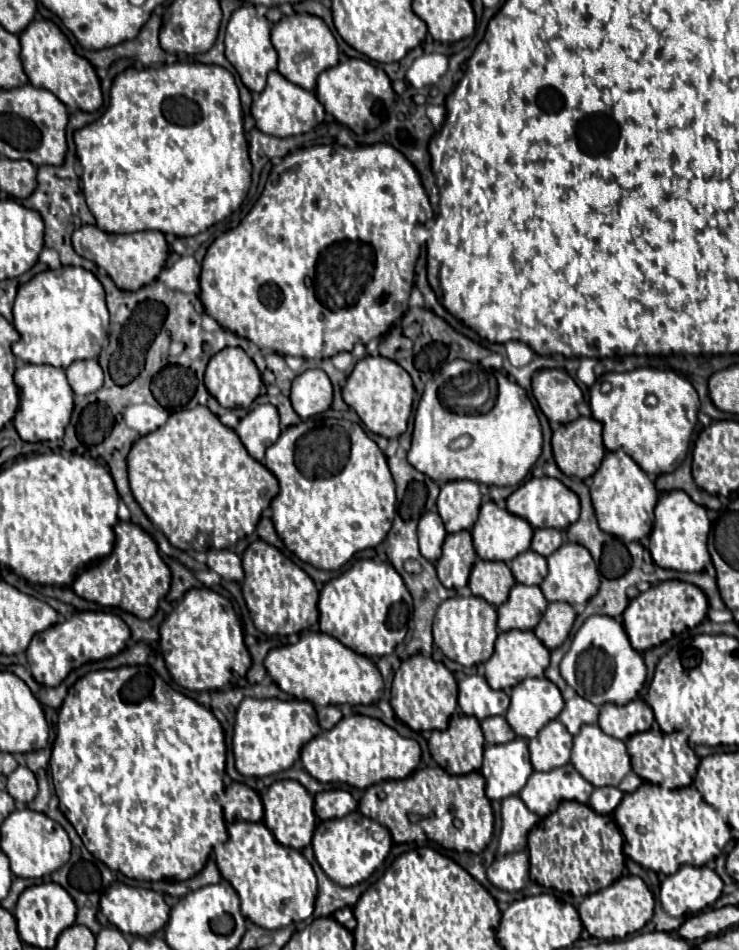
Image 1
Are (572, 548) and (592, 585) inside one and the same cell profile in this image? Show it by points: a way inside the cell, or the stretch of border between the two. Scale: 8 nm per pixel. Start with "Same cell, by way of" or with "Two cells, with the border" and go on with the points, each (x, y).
Same cell, by way of (590, 585)

